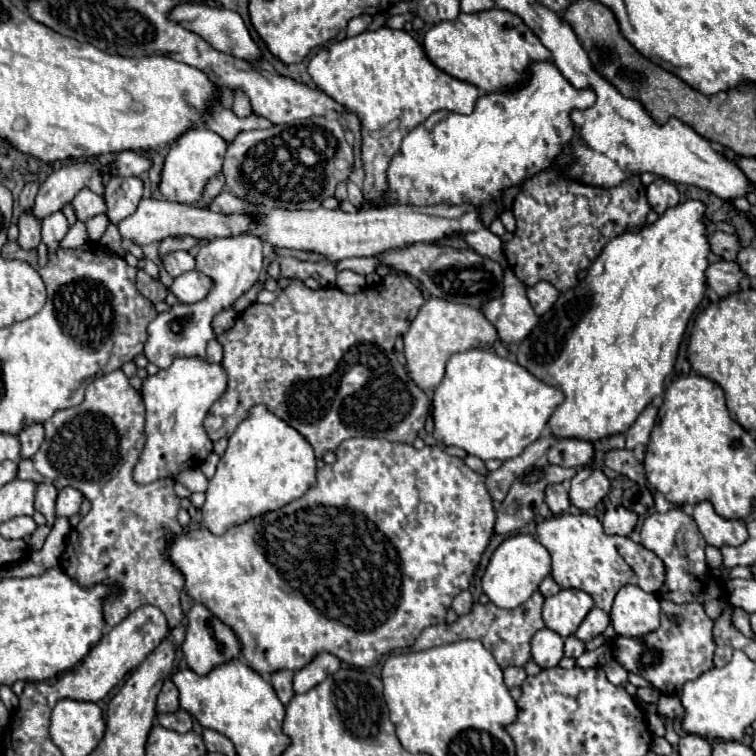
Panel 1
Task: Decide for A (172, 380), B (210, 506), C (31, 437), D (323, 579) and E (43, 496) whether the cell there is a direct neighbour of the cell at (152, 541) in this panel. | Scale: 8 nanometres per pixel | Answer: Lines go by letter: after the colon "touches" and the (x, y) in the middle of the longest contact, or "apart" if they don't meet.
A: touches (143, 449)
B: apart
C: touches (39, 445)
D: touches (169, 561)
E: touches (48, 482)

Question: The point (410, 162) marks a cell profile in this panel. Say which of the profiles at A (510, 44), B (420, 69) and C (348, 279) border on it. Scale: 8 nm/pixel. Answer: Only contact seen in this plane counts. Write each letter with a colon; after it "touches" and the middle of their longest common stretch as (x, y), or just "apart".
A: touches (521, 81)
B: touches (414, 128)
C: apart

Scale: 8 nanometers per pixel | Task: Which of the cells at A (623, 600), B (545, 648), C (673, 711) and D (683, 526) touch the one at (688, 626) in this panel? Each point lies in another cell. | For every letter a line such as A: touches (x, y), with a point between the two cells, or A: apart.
A: touches (648, 632)
B: apart
C: touches (670, 694)
D: touches (689, 603)

